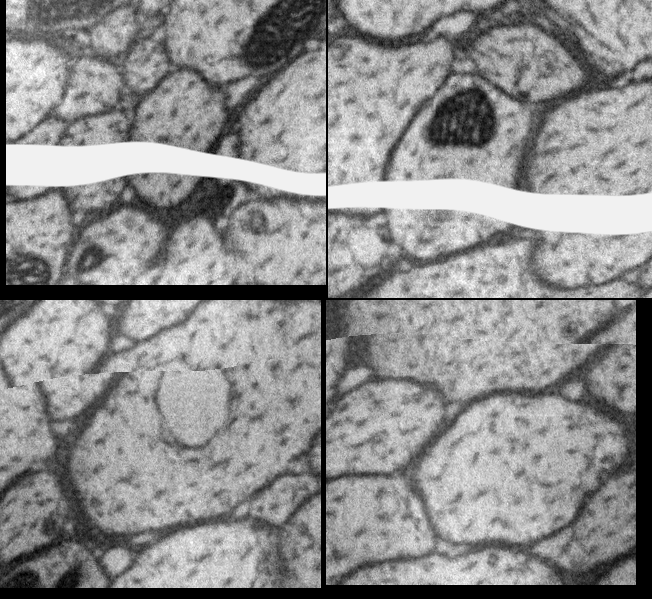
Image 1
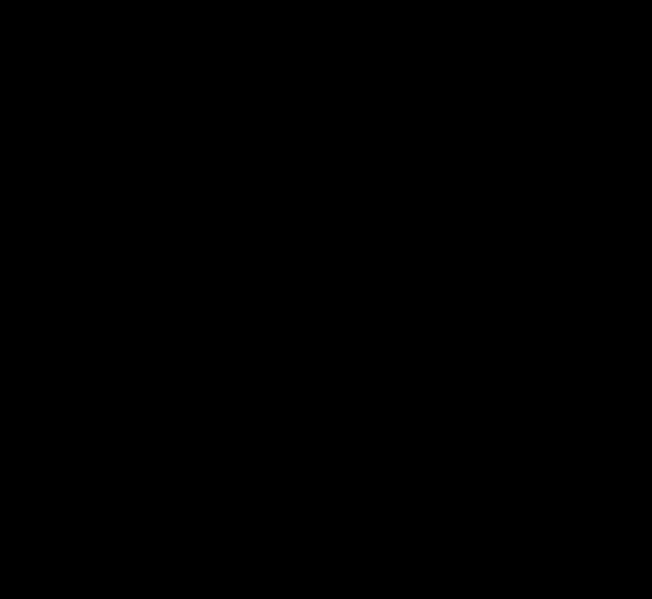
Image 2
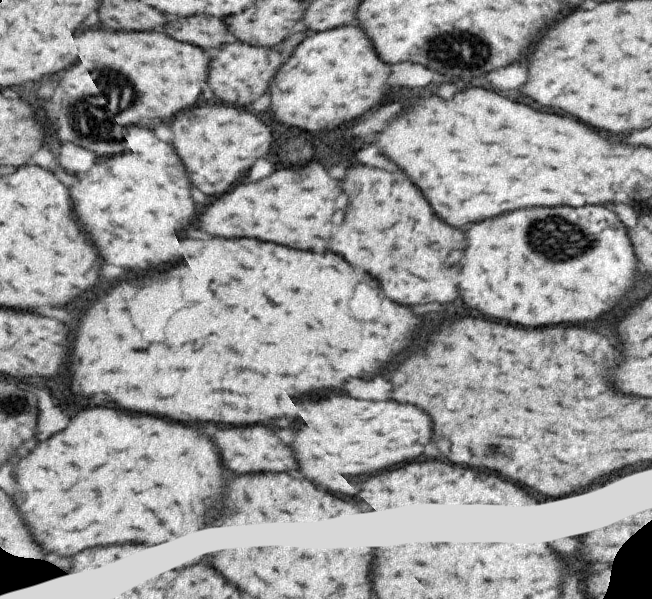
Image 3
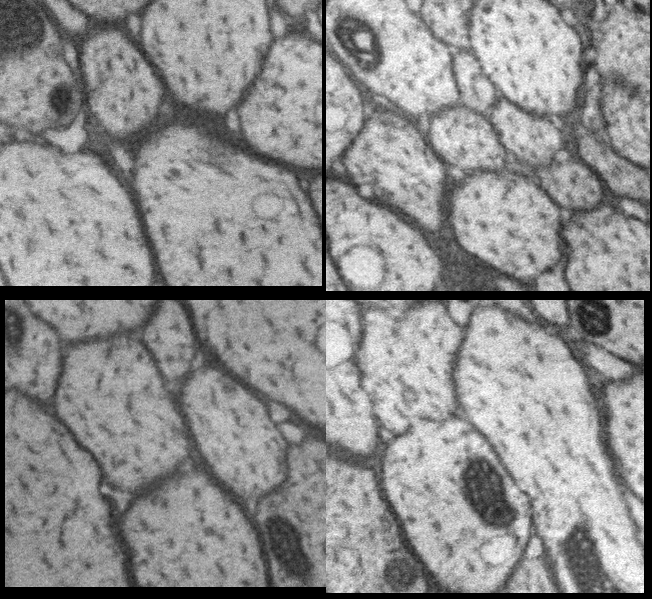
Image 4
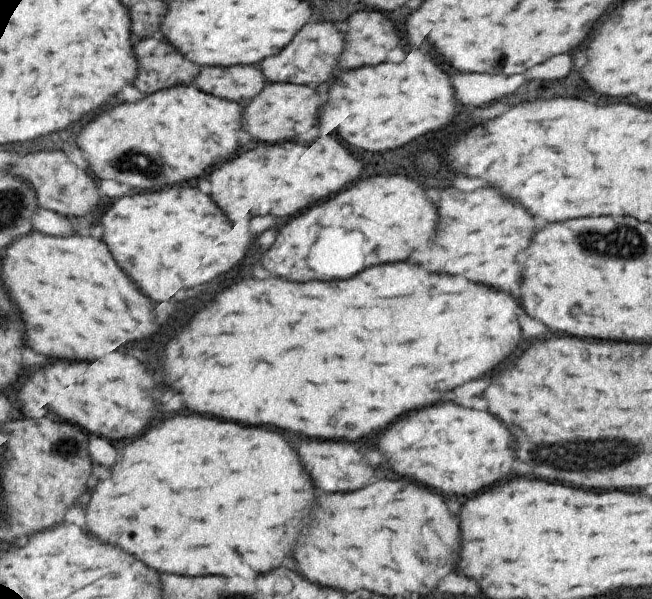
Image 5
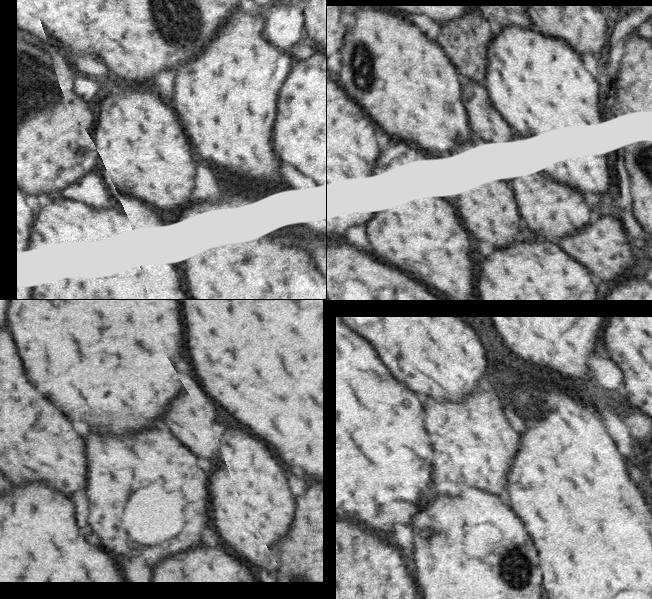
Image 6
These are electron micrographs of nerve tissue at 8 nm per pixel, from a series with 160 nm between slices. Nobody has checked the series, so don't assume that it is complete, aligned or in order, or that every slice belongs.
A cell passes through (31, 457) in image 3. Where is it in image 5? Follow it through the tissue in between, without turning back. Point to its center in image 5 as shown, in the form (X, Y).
(196, 493)

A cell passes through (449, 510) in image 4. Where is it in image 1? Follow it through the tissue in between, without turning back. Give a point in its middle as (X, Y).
(460, 154)

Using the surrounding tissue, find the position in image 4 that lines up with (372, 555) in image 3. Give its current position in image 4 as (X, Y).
(158, 442)

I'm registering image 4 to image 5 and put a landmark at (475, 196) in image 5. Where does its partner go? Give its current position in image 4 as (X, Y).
(468, 371)

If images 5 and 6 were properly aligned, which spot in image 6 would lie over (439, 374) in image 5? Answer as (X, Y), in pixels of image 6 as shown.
(297, 416)

